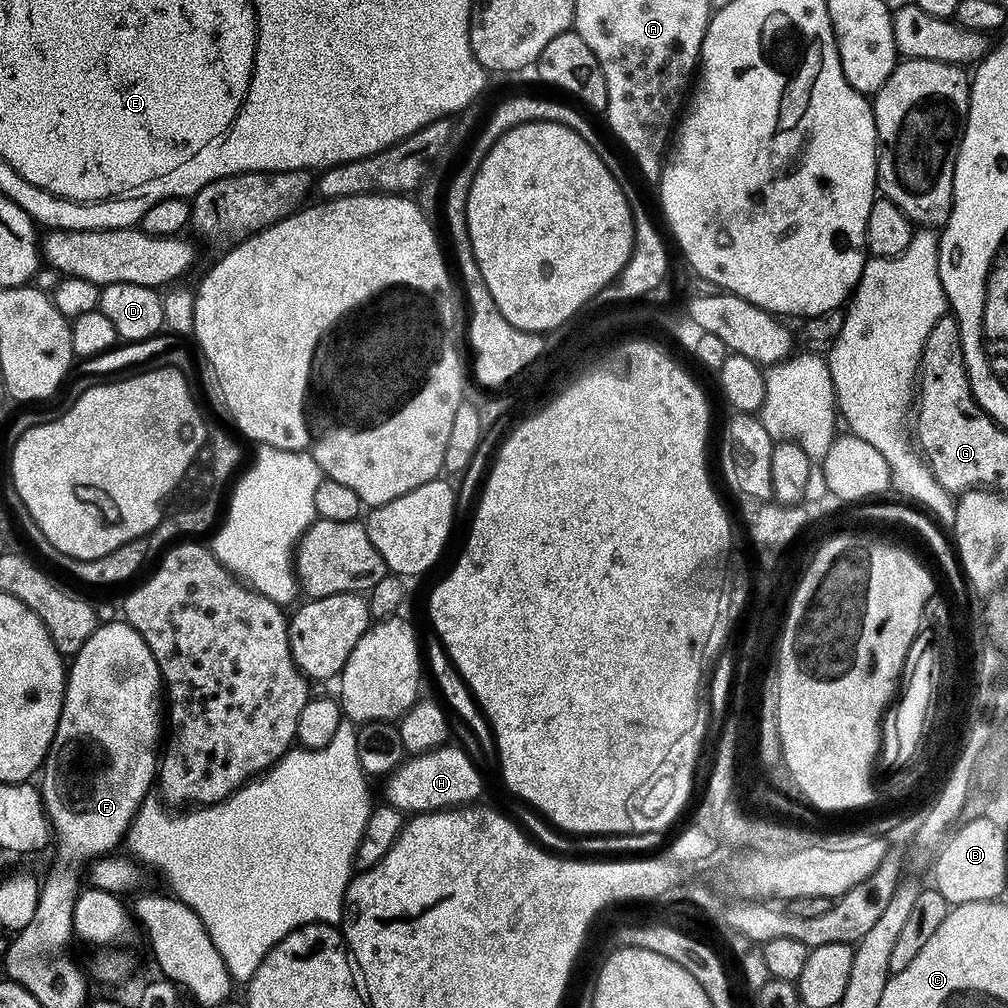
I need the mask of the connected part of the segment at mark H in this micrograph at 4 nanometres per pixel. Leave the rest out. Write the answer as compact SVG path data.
M445 746L409 755L387 777L383 799L405 814L443 812L445 808L471 805L480 796L484 780L476 764L460 748Z

